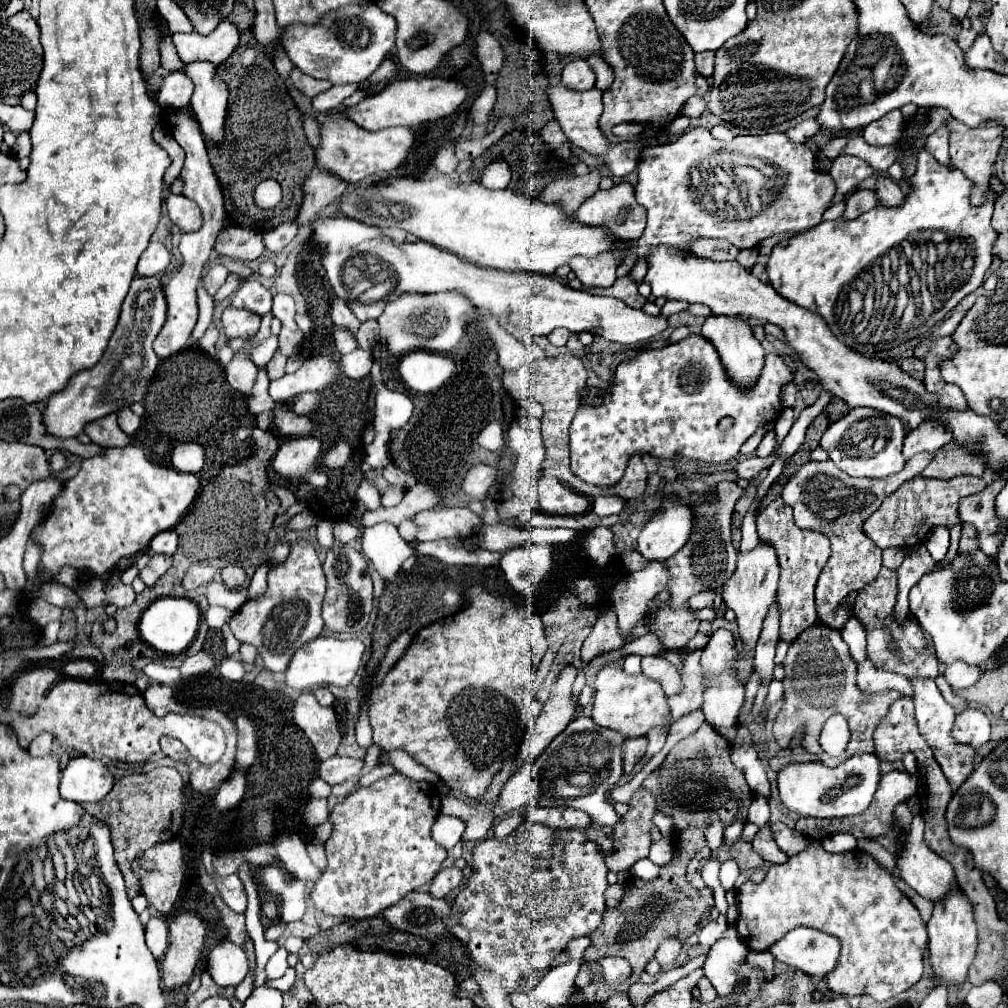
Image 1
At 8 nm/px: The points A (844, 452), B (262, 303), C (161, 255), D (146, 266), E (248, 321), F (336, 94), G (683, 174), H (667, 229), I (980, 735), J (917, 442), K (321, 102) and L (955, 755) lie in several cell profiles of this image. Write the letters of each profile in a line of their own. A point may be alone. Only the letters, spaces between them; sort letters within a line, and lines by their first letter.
A
B
C D
E
F K
G H
I
J
L

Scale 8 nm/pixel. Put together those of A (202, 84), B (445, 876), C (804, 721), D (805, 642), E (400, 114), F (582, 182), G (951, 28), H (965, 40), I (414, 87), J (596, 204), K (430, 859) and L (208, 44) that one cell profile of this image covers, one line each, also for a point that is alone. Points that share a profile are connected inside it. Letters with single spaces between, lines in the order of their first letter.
A
B
C D
E I
F
G
H
J
K
L

